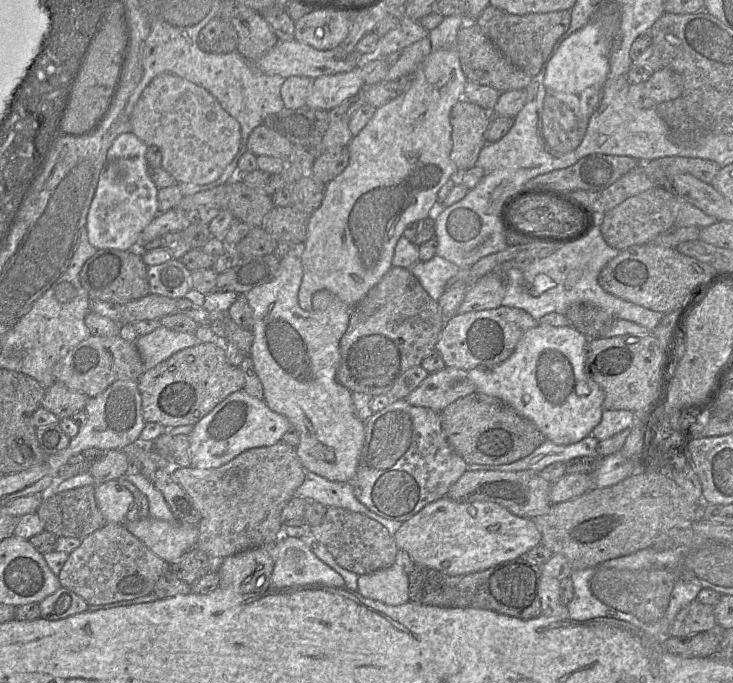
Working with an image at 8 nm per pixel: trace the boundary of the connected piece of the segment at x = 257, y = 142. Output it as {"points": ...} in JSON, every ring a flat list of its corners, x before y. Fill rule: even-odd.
{"points":[[264,124,257,126,249,135,247,150,255,156,269,156,288,161,292,143]]}

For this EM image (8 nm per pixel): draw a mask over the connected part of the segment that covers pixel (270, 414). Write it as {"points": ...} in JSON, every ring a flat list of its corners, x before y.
{"points":[[239,390,227,396,193,426,188,434,190,467,218,468,248,449,277,444,290,429,287,418,272,411,263,399]]}

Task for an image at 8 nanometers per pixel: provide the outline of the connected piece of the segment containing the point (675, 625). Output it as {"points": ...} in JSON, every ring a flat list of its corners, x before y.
{"points":[[694,600,684,606,670,625,670,637,686,637,717,627,713,606]]}

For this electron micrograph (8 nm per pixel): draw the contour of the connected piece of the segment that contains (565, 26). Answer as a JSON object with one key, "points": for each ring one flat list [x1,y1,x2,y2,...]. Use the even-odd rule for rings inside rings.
{"points":[[488,6,475,22,512,65,530,77,534,77,541,71,556,42,569,29,571,11,514,15,494,6]]}

